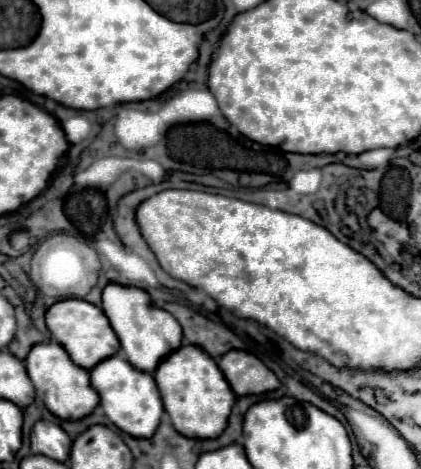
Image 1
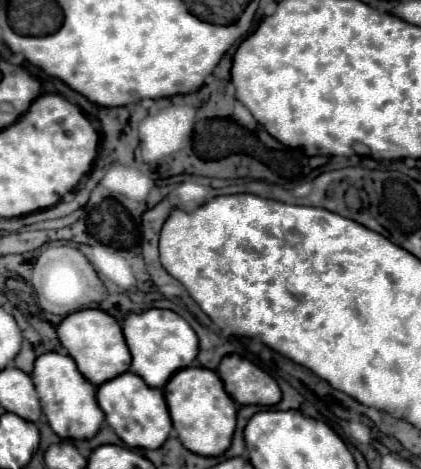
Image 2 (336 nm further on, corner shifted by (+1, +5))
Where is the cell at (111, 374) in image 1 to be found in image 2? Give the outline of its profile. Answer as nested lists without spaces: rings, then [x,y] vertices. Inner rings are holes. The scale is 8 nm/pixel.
[[[124,372],[112,380],[106,380],[104,384],[98,386],[96,400],[106,414],[106,422],[110,424],[110,428],[130,448],[156,450],[166,442],[172,430],[172,420],[170,420],[162,390],[150,388],[138,374]]]

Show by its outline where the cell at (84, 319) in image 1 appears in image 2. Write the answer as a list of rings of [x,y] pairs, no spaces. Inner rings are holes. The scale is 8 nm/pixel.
[[[88,308],[66,316],[58,324],[58,338],[76,362],[82,376],[86,376],[86,380],[90,380],[96,386],[102,384],[102,380],[110,380],[110,376],[118,376],[118,372],[126,372],[130,368],[130,350],[126,346],[122,328],[104,310]]]

